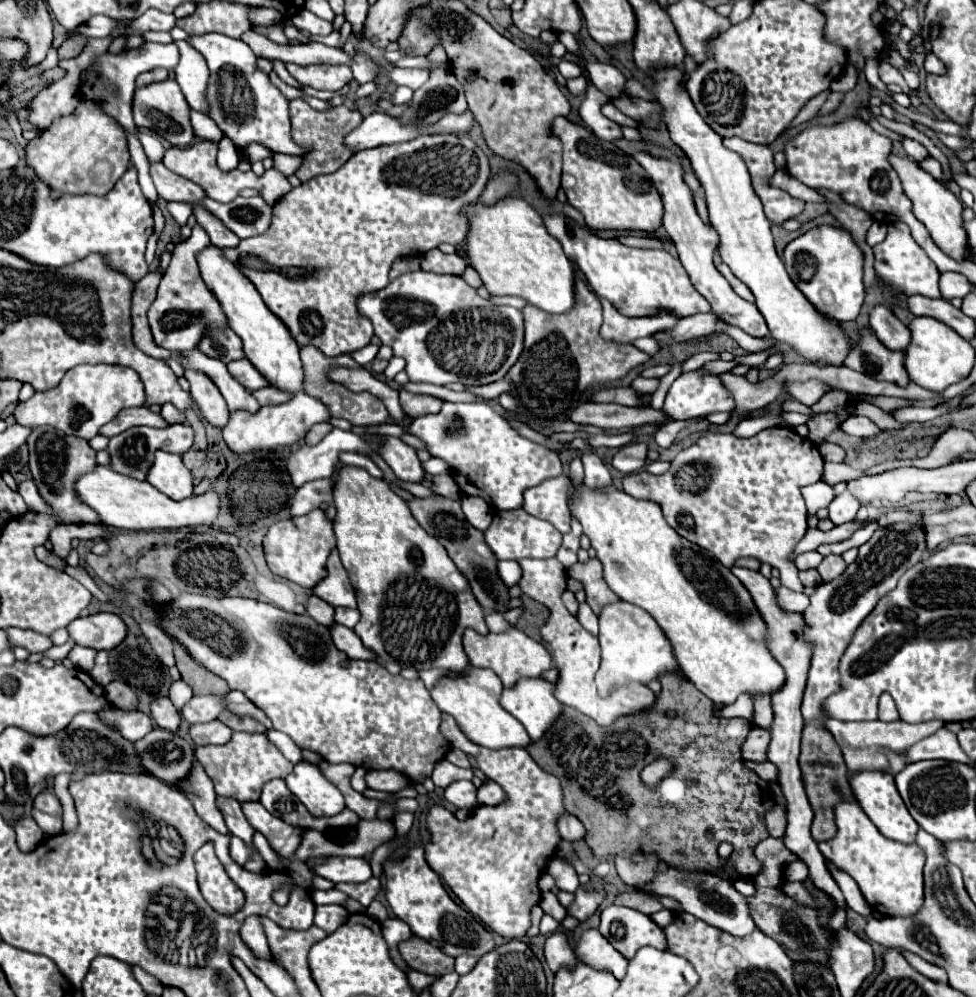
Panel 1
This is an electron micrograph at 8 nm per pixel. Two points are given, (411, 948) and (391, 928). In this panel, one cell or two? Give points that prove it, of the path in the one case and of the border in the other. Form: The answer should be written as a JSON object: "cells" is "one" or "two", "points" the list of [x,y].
{"cells":"two","points":[[408,969],[408,965],[406,965],[398,951],[398,945],[406,939],[411,939],[413,936]]}

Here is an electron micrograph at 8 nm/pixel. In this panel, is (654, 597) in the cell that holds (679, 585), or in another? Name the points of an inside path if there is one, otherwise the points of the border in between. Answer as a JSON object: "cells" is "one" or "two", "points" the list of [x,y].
{"cells":"one","points":[[659,593]]}

